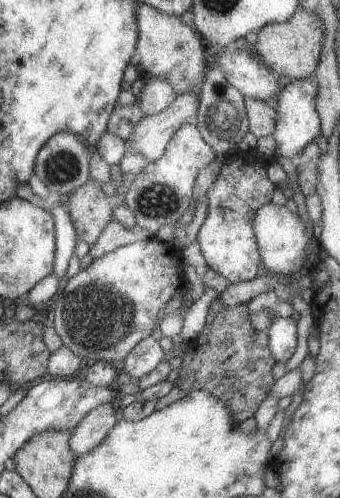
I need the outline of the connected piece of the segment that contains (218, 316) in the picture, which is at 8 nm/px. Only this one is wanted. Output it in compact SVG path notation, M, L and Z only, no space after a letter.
M215 299L207 310L205 327L193 342L182 355L179 375L172 383L172 390L154 402L156 409L167 407L192 391L205 390L231 406L233 423L250 417L273 385L271 367L275 361L268 346L267 333L251 328L246 303L223 308L219 299Z

